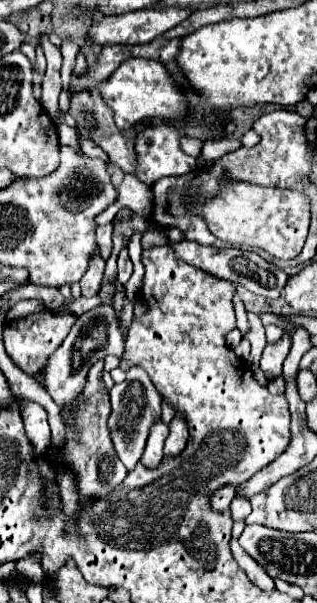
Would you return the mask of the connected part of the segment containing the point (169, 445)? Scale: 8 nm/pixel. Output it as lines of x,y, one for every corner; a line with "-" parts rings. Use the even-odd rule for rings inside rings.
176,413
170,423
170,435
164,445
164,457
172,457
172,455
182,453
182,447
186,447
186,439
188,439
186,421
182,419
180,413

